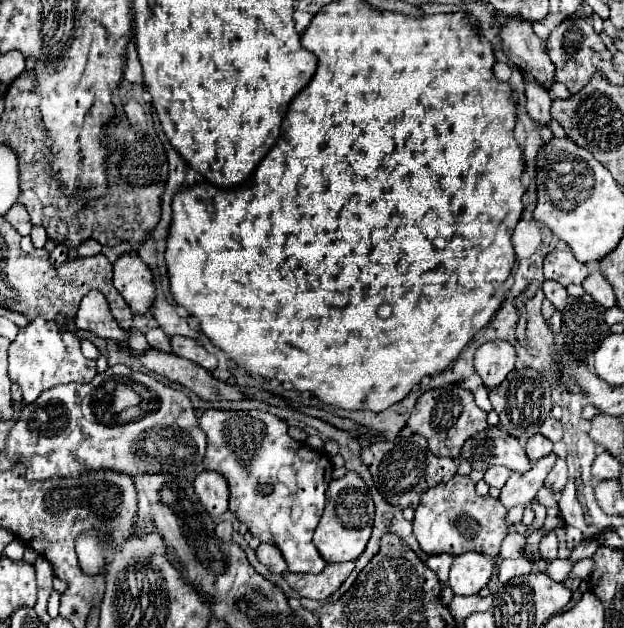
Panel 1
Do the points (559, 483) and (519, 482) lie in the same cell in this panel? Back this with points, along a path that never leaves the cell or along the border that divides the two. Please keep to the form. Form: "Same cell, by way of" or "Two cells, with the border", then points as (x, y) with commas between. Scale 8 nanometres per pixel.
Two cells, with the border (544, 485), (545, 479), (547, 478), (547, 475), (551, 472), (551, 469), (554, 467), (554, 462), (558, 457)

